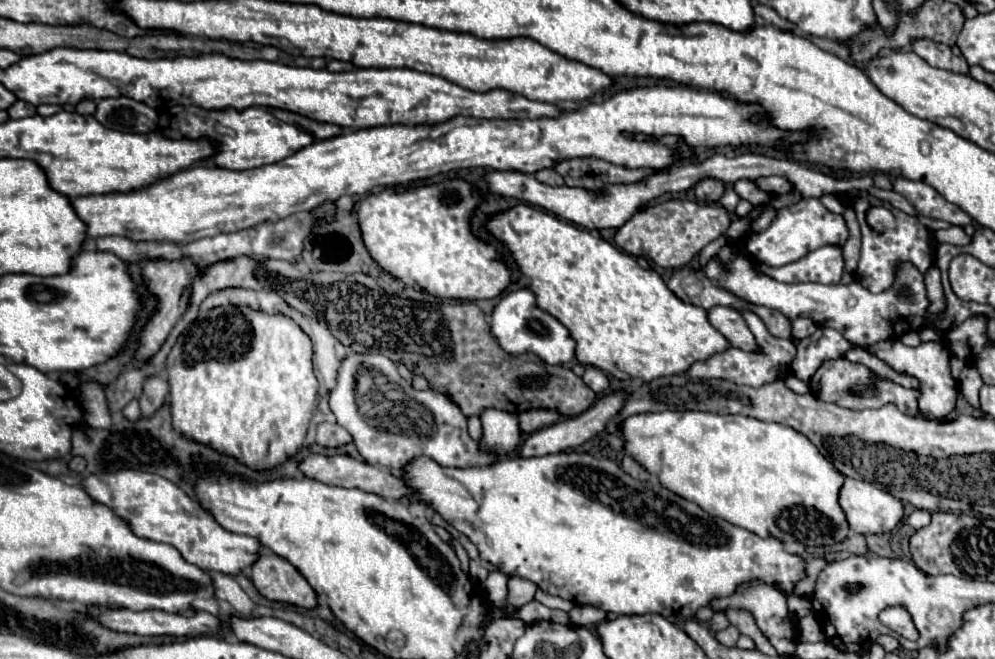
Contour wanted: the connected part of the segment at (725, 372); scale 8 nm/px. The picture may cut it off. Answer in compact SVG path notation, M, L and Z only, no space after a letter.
M743 311L741 315L747 321L747 325L749 325L751 333L755 335L755 339L757 339L759 347L763 349L763 353L745 353L741 349L729 347L729 351L725 351L721 355L713 355L705 363L695 363L689 369L689 377L693 377L693 379L725 379L725 381L731 381L731 383L737 383L737 385L763 387L767 383L773 383L779 377L779 373L777 373L779 369L785 369L783 375L789 373L789 363L795 355L795 343L791 339L777 339L777 337L769 335L763 321L755 313Z

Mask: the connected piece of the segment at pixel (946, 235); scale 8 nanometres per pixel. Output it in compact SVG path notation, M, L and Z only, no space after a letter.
M949 227L949 229L939 229L937 233L935 233L935 239L937 239L937 243L951 243L951 245L965 245L965 243L969 243L969 235L961 229L961 227Z

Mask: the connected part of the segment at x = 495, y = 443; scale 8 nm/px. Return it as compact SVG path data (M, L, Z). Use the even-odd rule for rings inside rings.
M491 407L481 413L481 423L483 423L481 443L485 443L485 447L493 447L499 455L507 455L509 451L517 449L521 441L521 429L515 413Z

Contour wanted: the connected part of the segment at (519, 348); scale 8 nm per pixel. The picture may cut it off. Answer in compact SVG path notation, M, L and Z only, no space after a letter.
M531 289L511 291L497 303L491 317L491 331L493 335L497 335L501 347L509 351L509 355L529 351L545 359L545 363L553 363L553 365L565 365L575 357L575 341L571 339L567 327L563 327L553 315L537 307L535 293Z

